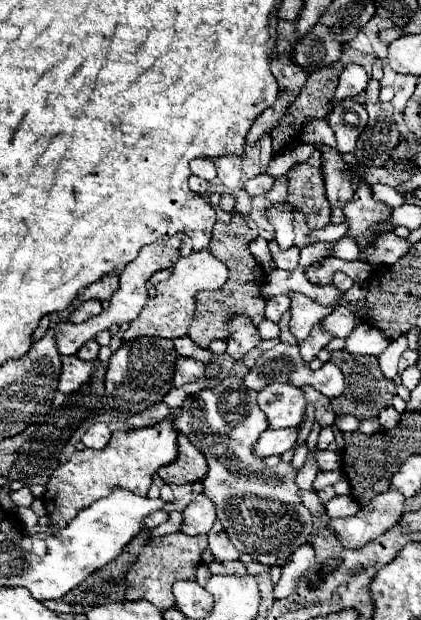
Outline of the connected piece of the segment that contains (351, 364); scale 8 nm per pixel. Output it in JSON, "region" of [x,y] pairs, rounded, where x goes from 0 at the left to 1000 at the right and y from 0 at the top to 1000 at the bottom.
{"region":[[[796,565],[796,568],[786,568],[786,584],[815,597],[819,623],[824,623],[810,639],[786,642],[786,655],[800,671],[829,668],[829,671],[848,674],[853,681],[862,681],[876,674],[895,674],[900,661],[929,655],[929,645],[943,635],[943,623],[933,613],[919,613],[905,603],[891,574],[848,574],[848,571],[829,571],[819,565]]]}

